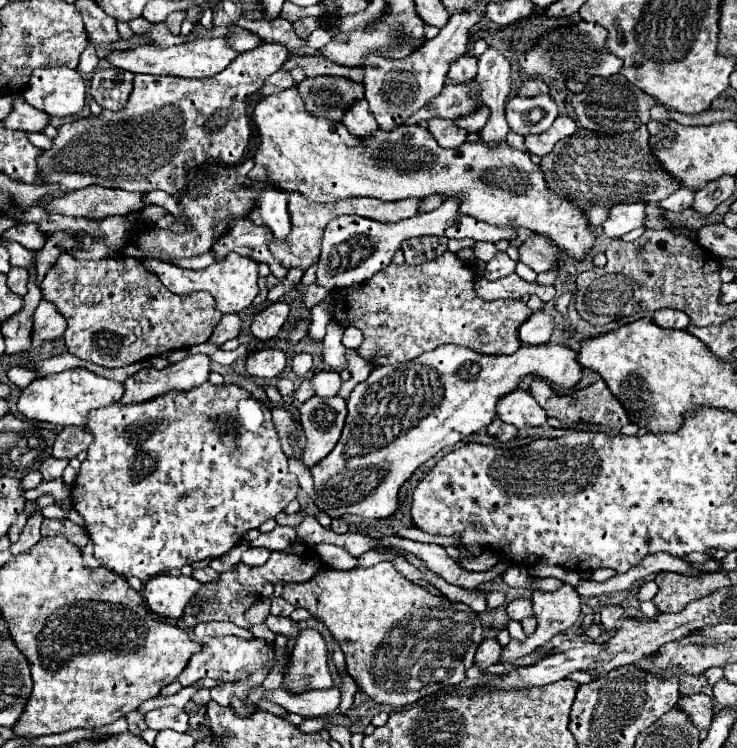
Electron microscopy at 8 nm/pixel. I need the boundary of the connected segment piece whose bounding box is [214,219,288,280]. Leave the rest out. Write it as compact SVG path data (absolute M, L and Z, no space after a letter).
M246 219L246 221L238 221L238 225L234 225L234 229L230 229L230 233L222 237L222 241L216 241L214 251L218 259L224 259L230 251L236 251L244 257L252 257L260 263L268 263L271 273L279 280L283 280L288 269L284 268L268 251L272 239L274 233L270 233L270 229L254 225L254 221Z

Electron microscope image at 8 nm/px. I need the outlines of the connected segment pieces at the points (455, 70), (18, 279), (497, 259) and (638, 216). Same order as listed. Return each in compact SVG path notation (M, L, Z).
M464 53L462 57L450 63L448 79L450 81L472 81L476 77L476 69L478 69L476 65L478 65L478 59L470 53Z
M12 267L10 273L8 273L8 287L10 291L18 293L18 295L26 295L26 277L28 277L28 271L22 269L22 267Z
M496 253L494 259L490 259L490 261L486 263L486 273L484 273L484 277L486 277L488 281L496 281L496 279L502 279L502 277L514 273L514 267L516 267L516 263L514 263L506 253Z
M626 203L610 209L608 221L602 225L608 237L622 237L624 233L642 227L646 223L646 205L644 203Z

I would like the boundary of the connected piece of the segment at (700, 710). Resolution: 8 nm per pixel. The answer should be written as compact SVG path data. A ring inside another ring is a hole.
M694 693L694 695L682 697L678 701L678 707L684 709L690 715L692 723L698 729L708 729L712 725L712 719L714 719L714 713L712 713L712 697L704 695L704 693Z

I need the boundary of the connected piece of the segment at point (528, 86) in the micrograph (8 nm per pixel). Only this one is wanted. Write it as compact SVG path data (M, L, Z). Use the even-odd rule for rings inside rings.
M540 77L528 79L518 87L520 97L534 97L534 95L544 95L544 93L550 93L550 87Z

